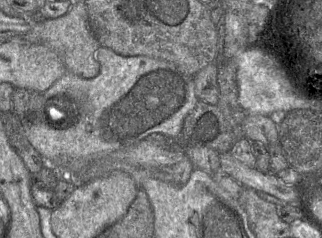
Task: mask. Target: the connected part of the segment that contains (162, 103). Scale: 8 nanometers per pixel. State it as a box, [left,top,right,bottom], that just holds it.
[25,46,198,177]

